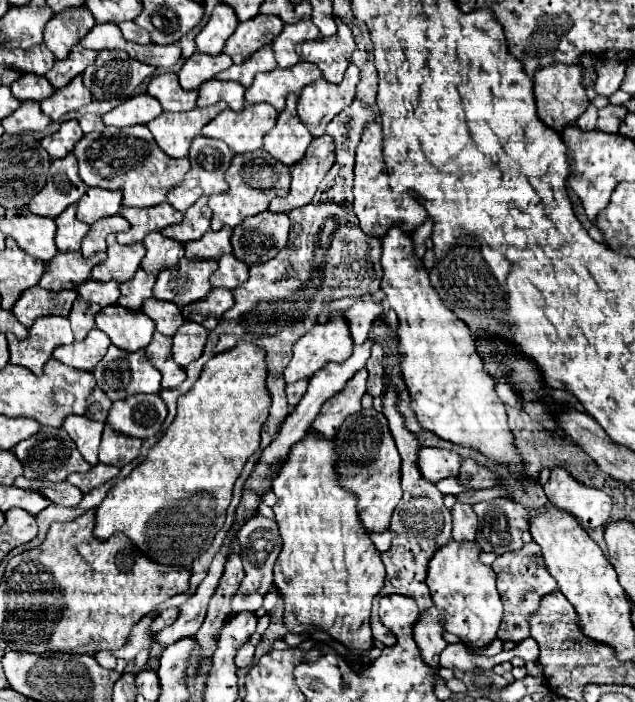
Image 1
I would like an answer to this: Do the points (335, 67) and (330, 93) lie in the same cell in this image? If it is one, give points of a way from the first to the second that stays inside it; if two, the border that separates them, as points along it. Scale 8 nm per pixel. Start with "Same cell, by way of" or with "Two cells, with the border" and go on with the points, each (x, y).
Two cells, with the border (322, 77), (325, 80), (332, 82), (333, 84), (340, 84), (343, 81), (346, 69), (349, 67), (349, 64), (351, 63)

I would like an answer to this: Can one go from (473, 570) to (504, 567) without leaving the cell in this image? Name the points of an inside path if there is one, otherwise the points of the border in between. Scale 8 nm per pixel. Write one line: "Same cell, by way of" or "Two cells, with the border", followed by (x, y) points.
Two cells, with the border (492, 567), (496, 574), (496, 587), (504, 606), (504, 614), (502, 624), (500, 625), (498, 631), (498, 637)

